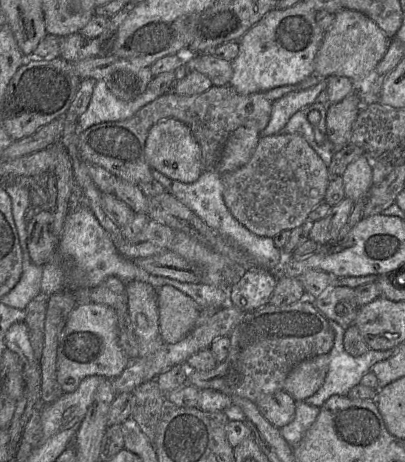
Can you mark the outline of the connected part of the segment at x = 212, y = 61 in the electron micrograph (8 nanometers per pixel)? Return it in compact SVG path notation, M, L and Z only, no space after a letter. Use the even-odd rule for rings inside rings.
M212 53L197 54L185 66L187 71L204 74L216 86L228 85L233 75L232 62L220 59Z

